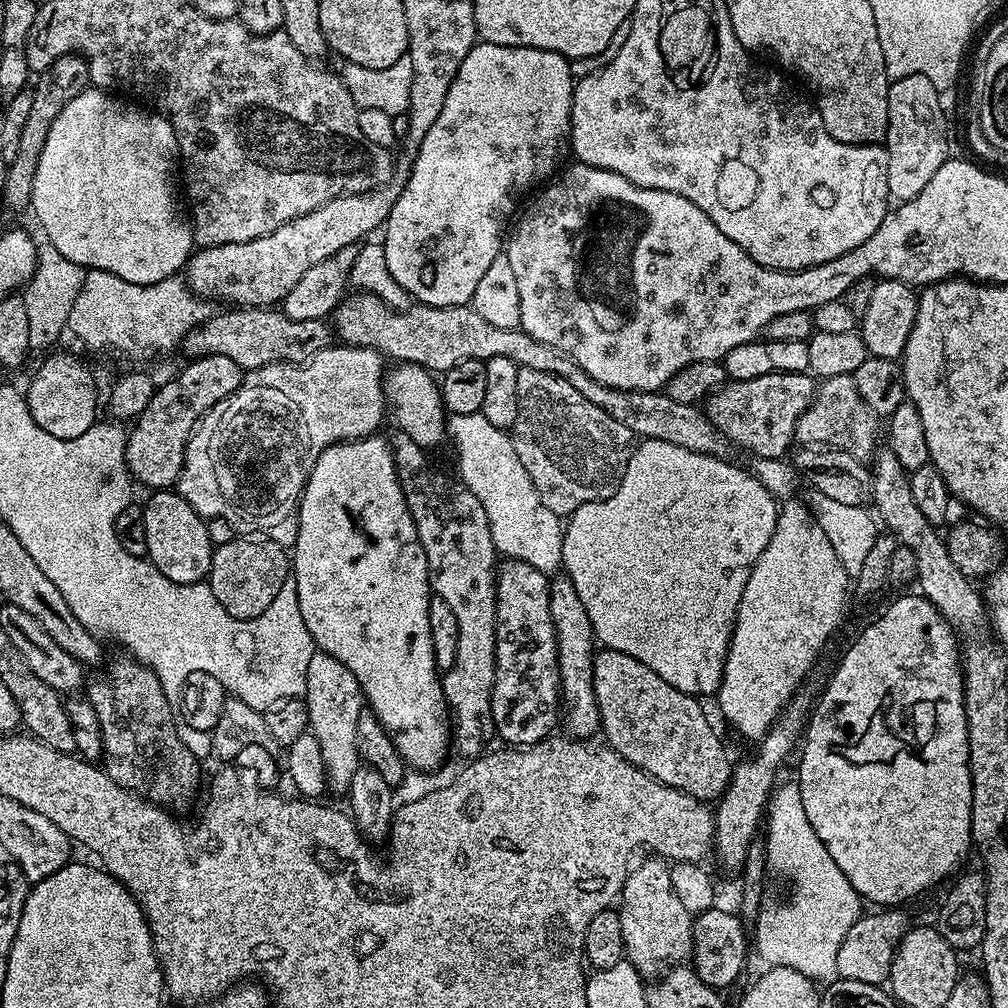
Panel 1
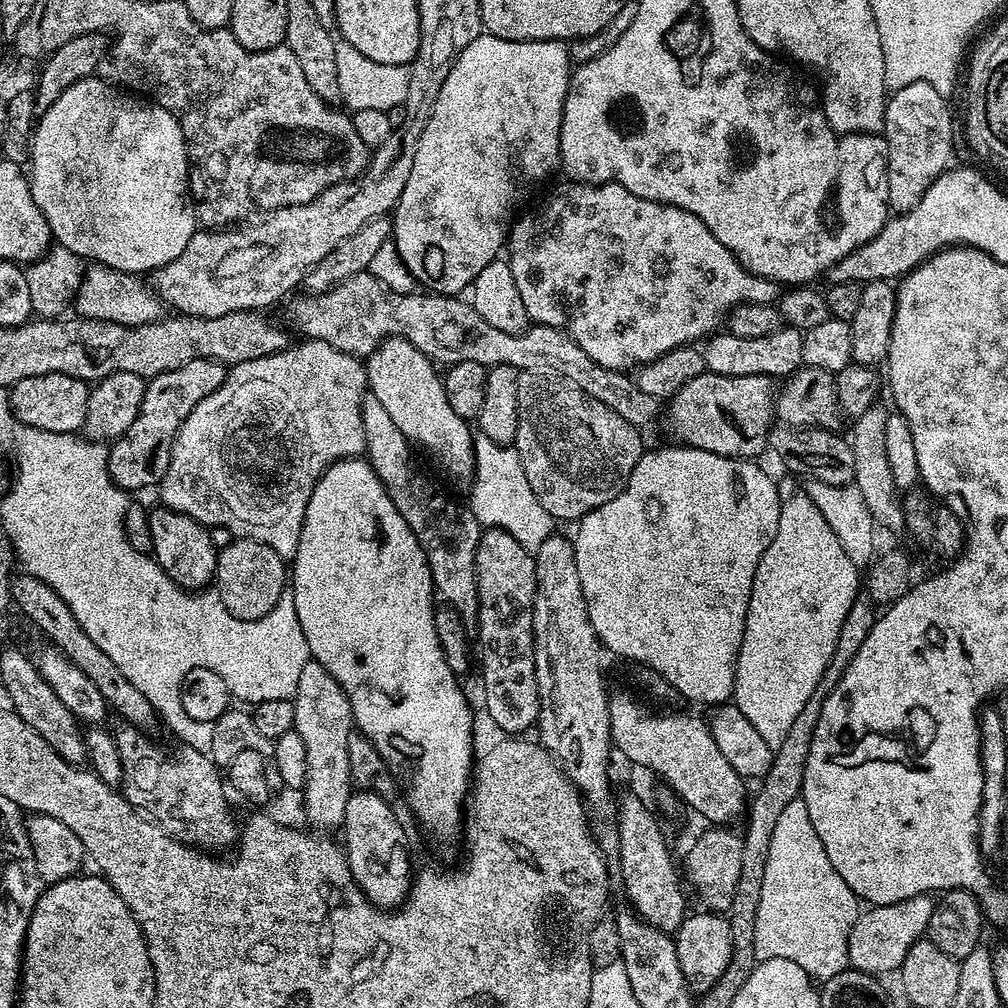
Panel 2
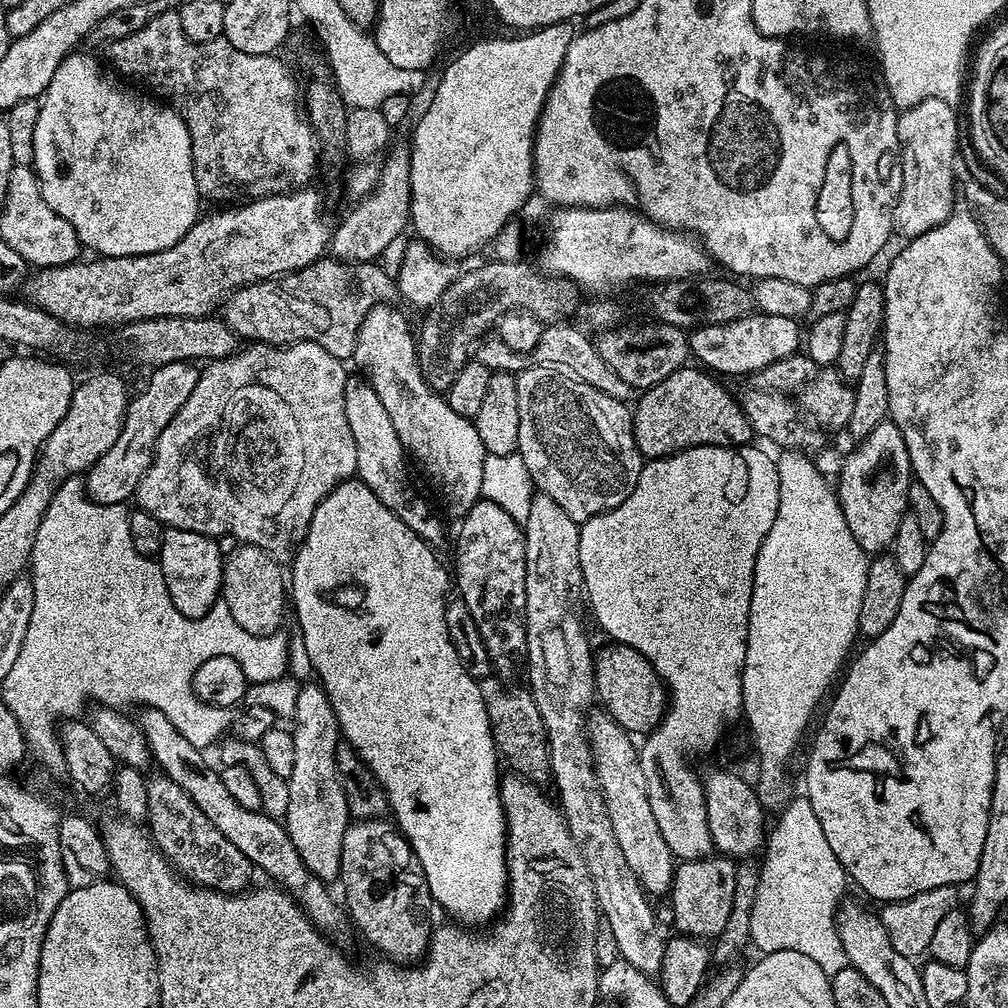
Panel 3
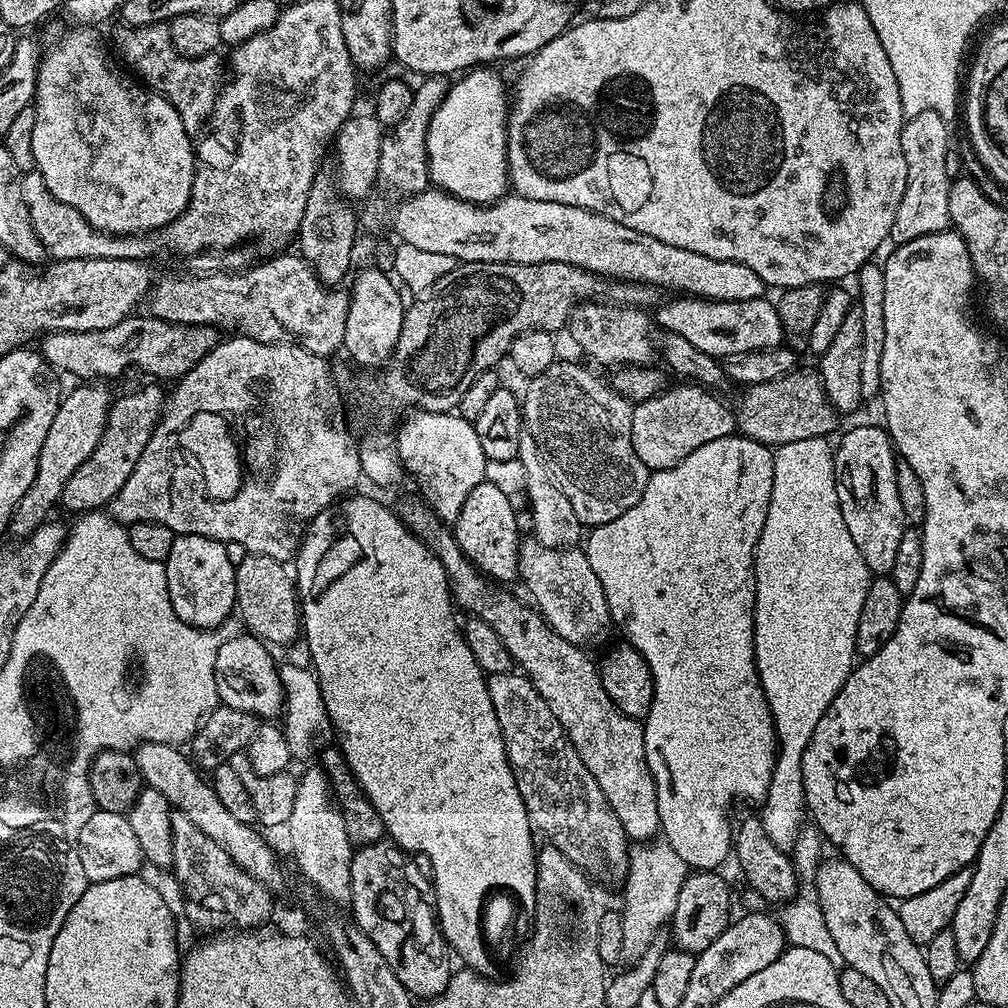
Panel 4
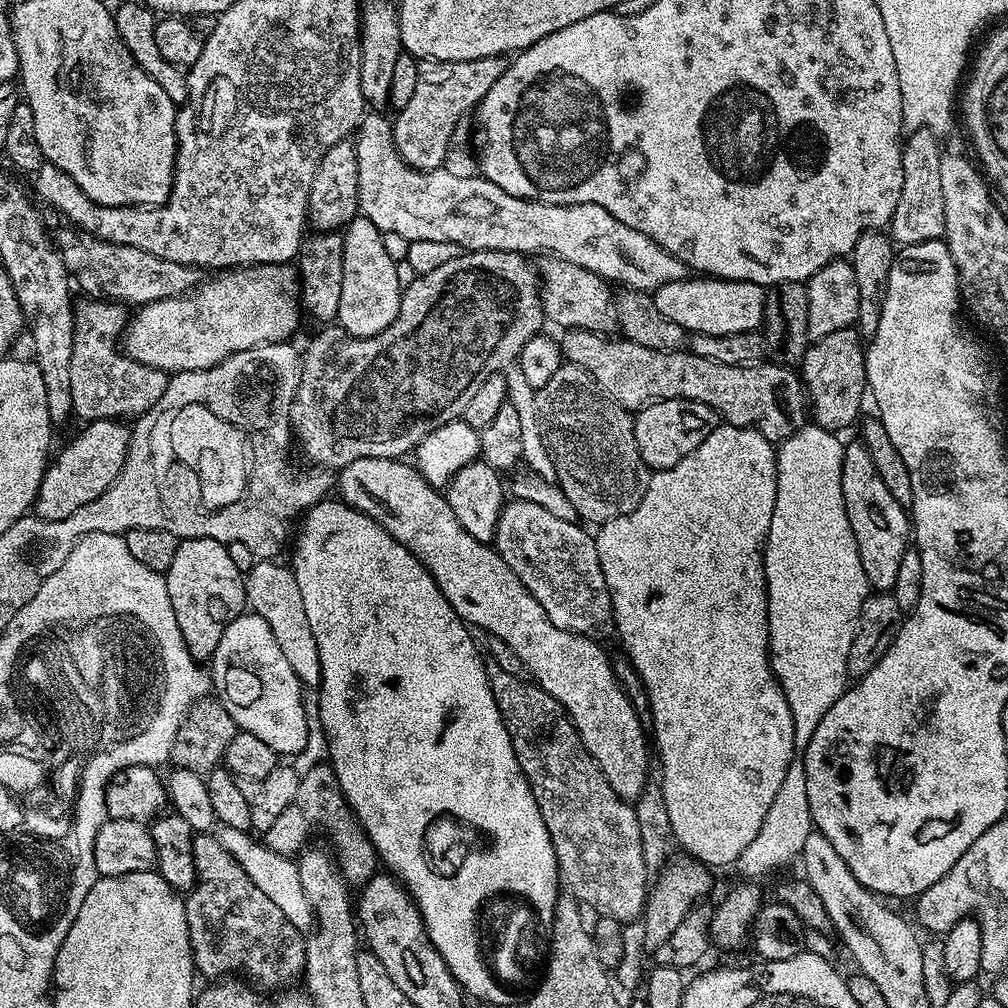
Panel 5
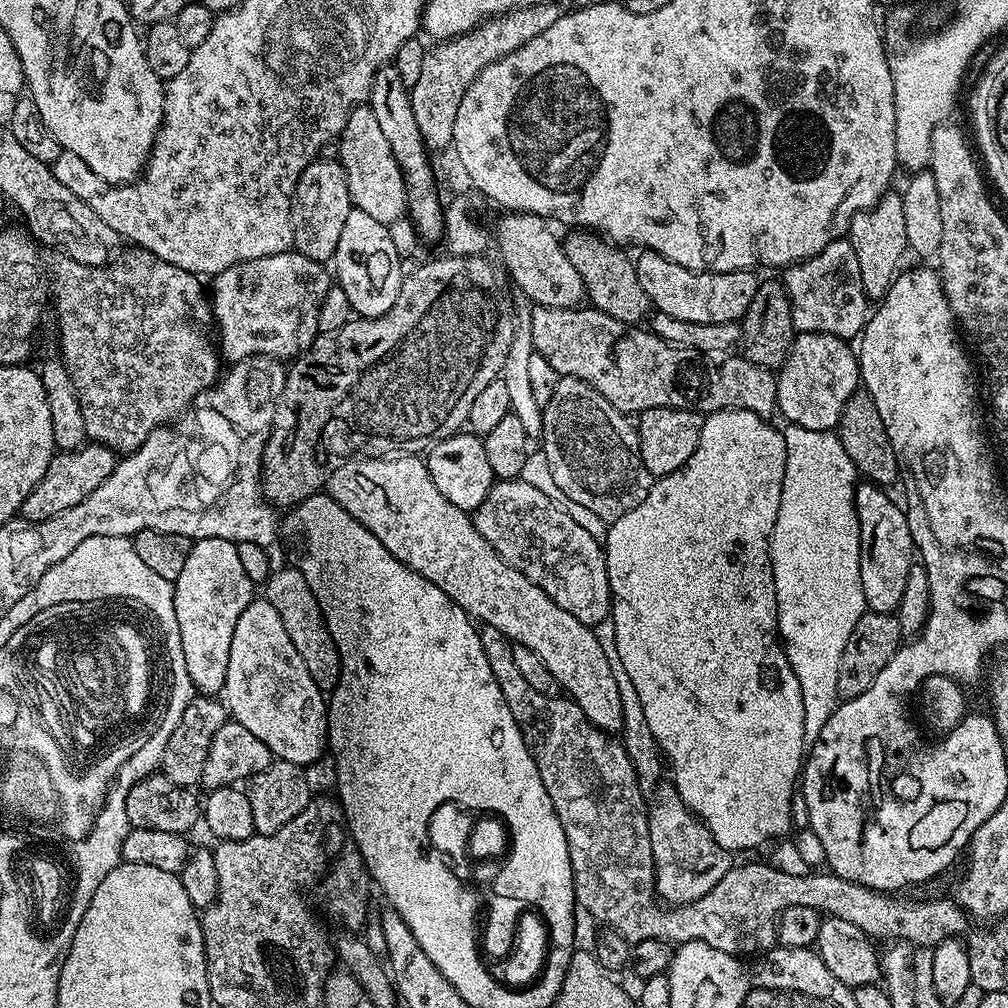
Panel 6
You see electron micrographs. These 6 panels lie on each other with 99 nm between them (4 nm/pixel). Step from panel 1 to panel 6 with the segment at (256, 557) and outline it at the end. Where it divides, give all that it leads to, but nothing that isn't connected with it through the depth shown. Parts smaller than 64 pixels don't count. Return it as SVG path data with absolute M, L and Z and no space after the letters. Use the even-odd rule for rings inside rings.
M288 566L281 572L280 569L273 571L263 585L262 591L270 606L278 610L282 626L286 626L286 634L290 634L290 642L298 646L298 654L302 654L302 662L306 662L306 670L310 670L321 692L330 694L340 681L340 655L330 638L328 627L324 624L324 616L320 613L318 602L310 586L306 586L306 578L302 578L302 574L295 566Z

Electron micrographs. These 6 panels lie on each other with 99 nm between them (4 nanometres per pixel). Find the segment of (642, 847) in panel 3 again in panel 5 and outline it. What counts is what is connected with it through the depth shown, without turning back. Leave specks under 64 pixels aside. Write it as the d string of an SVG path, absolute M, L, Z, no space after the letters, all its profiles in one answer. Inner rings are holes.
M358 458L354 462L347 464L345 468L339 469L338 472L338 492L344 503L349 504L352 508L357 508L359 512L364 512L370 518L374 518L381 524L388 533L398 542L402 542L402 546L406 546L406 550L410 550L417 558L418 562L422 562L422 566L426 566L426 570L435 578L436 584L442 590L442 594L446 598L446 602L450 602L450 606L454 606L454 610L464 620L465 624L473 629L481 628L484 634L488 636L497 636L502 638L502 642L506 642L506 646L510 646L510 650L514 650L514 654L518 654L518 658L522 658L522 662L526 662L531 679L540 685L542 690L546 690L546 694L550 694L559 702L562 707L568 711L568 717L572 719L572 725L576 728L578 738L582 742L582 746L590 754L590 758L594 758L594 762L602 770L602 774L606 778L606 782L610 782L610 786L616 794L621 796L623 800L635 802L639 799L645 784L649 783L648 776L648 748L650 752L650 740L646 735L646 728L640 725L640 712L631 698L627 695L620 685L613 672L613 661L610 656L600 649L601 645L590 637L580 636L572 633L570 630L559 629L550 622L546 611L538 604L538 599L519 581L518 575L510 570L510 566L506 566L506 562L496 551L492 544L483 544L478 538L474 538L474 534L466 534L466 530L462 530L462 522L458 522L458 518L454 518L454 510L450 510L450 502L447 495L441 489L430 486L430 482L426 482L426 478L411 463L405 462L403 459L397 458Z

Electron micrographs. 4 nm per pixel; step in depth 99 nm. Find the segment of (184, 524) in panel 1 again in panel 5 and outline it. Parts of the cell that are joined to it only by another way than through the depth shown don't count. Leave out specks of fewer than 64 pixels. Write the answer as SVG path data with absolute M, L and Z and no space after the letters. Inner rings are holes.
M190 538L181 540L178 554L164 576L169 590L178 627L185 638L190 653L200 662L211 661L218 650L226 626L234 622L245 611L244 582L246 576L234 566L228 545L214 538Z

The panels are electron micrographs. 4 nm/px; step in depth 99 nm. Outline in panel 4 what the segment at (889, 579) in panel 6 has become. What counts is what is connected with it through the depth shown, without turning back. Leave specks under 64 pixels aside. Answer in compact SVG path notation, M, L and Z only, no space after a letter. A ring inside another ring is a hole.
M860 424L852 428L834 448L834 478L838 490L838 506L862 554L862 562L874 574L891 573L894 557L906 527L902 498L898 498L896 462L898 453L888 435L887 427L876 424Z

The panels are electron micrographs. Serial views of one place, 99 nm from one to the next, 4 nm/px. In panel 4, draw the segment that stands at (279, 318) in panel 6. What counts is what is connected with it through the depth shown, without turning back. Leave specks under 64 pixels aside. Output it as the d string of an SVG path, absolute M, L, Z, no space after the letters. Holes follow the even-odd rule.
M151 314L140 315L127 316L122 322L118 322L118 326L110 326L110 330L49 332L39 341L41 344L38 344L38 351L57 373L69 372L72 376L81 376L79 379L84 382L92 382L100 378L96 376L120 376L127 368L132 367L145 372L148 378L155 378L160 382L165 382L164 380L172 382L186 375L218 342L217 329L211 324L172 324L169 320L159 320Z

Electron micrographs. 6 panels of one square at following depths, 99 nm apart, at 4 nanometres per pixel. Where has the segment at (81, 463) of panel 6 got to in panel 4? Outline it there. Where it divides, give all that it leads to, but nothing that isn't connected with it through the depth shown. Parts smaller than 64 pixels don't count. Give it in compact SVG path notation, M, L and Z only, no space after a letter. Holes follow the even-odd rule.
M148 382L144 392L128 392L109 403L106 426L96 449L82 462L82 466L78 466L78 470L74 470L74 474L70 474L66 486L62 486L59 503L61 509L65 508L68 512L76 512L75 514L107 509L108 503L120 493L122 486L126 486L126 478L134 474L134 466L138 466L138 458L142 458L142 450L146 450L146 442L150 442L152 431L156 429L160 413L164 410L166 392L159 387L163 388L159 383Z

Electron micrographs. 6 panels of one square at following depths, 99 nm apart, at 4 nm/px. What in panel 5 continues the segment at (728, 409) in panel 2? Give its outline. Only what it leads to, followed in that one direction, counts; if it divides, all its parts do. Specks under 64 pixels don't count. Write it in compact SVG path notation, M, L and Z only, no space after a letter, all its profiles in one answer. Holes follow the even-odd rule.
M659 400L657 404L647 404L635 413L634 442L638 442L638 454L650 470L661 472L670 466L678 466L686 454L690 454L718 426L718 414L702 402L689 400Z

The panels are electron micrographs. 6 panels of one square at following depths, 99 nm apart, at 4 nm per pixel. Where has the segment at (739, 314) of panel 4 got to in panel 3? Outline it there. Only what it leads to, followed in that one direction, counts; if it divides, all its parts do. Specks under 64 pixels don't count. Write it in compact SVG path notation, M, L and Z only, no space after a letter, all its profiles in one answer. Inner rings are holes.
M753 314L738 318L729 324L702 324L699 328L691 329L688 347L691 355L695 359L697 356L701 360L697 361L705 369L711 370L721 377L744 376L744 378L748 378L752 373L762 370L764 366L770 366L772 362L782 362L782 358L797 355L802 348L802 328L800 332L800 326L797 321L790 318L778 318L778 314Z

